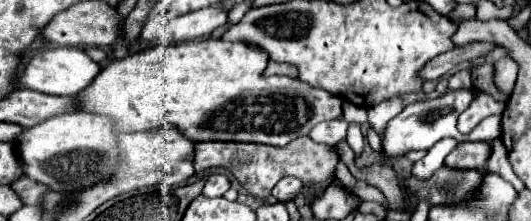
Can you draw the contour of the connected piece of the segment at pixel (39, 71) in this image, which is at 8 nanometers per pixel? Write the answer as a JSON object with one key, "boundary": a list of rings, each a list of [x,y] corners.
{"boundary":[[[52,48],[44,50],[38,56],[30,60],[30,64],[24,68],[24,74],[20,78],[20,84],[44,92],[44,94],[54,94],[54,96],[76,96],[84,88],[92,84],[92,80],[98,76],[100,66],[88,58],[88,54],[80,48]]]}

